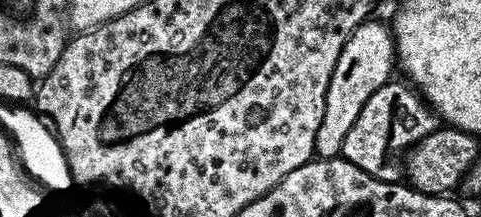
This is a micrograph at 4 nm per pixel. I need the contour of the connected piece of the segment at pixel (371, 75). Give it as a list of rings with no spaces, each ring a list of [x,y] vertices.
[[[368,18],[358,24],[353,34],[345,42],[341,54],[337,58],[337,66],[333,66],[333,78],[329,78],[329,90],[325,98],[325,118],[321,122],[321,130],[317,130],[316,153],[323,158],[335,158],[343,151],[345,134],[357,122],[357,114],[361,114],[361,106],[369,102],[369,98],[382,84],[392,79],[391,67],[397,64],[395,55],[395,38],[390,27],[378,24],[375,18]]]

